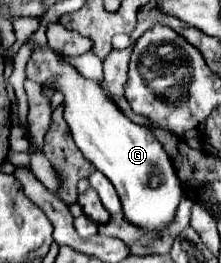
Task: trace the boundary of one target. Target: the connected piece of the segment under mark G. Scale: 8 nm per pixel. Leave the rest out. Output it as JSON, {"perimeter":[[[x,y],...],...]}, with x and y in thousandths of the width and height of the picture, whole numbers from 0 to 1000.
{"perimeter":[[[217,163],[145,179],[145,209],[118,247],[118,293],[181,323],[226,323],[244,346],[281,354],[290,460],[317,483],[344,559],[452,658],[498,681],[534,726],[570,833],[679,878],[751,863],[769,833],[787,833],[824,749],[824,711],[787,635],[769,627],[769,597],[697,506],[597,468],[489,369],[489,346],[452,308],[380,293],[299,232],[281,202],[226,186]]]}

